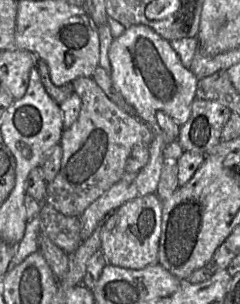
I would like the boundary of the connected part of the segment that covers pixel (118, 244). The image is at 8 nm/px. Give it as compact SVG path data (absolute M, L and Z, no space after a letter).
M156 193L138 196L107 217L100 233L100 248L108 264L140 270L157 263L162 229L162 203Z

